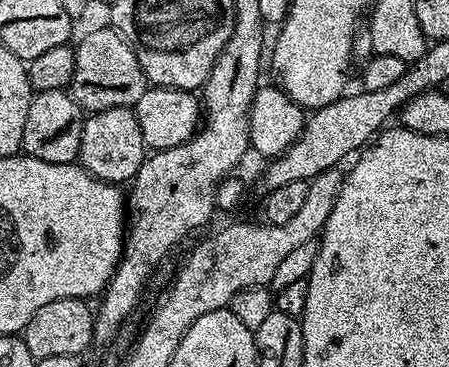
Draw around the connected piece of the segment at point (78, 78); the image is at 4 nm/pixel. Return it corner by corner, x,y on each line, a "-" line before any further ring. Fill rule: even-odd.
114,27
95,28
79,45
74,45
75,74
69,85
74,100
84,113
90,114
110,108
132,107
149,87
147,76
137,62
137,54
127,45

